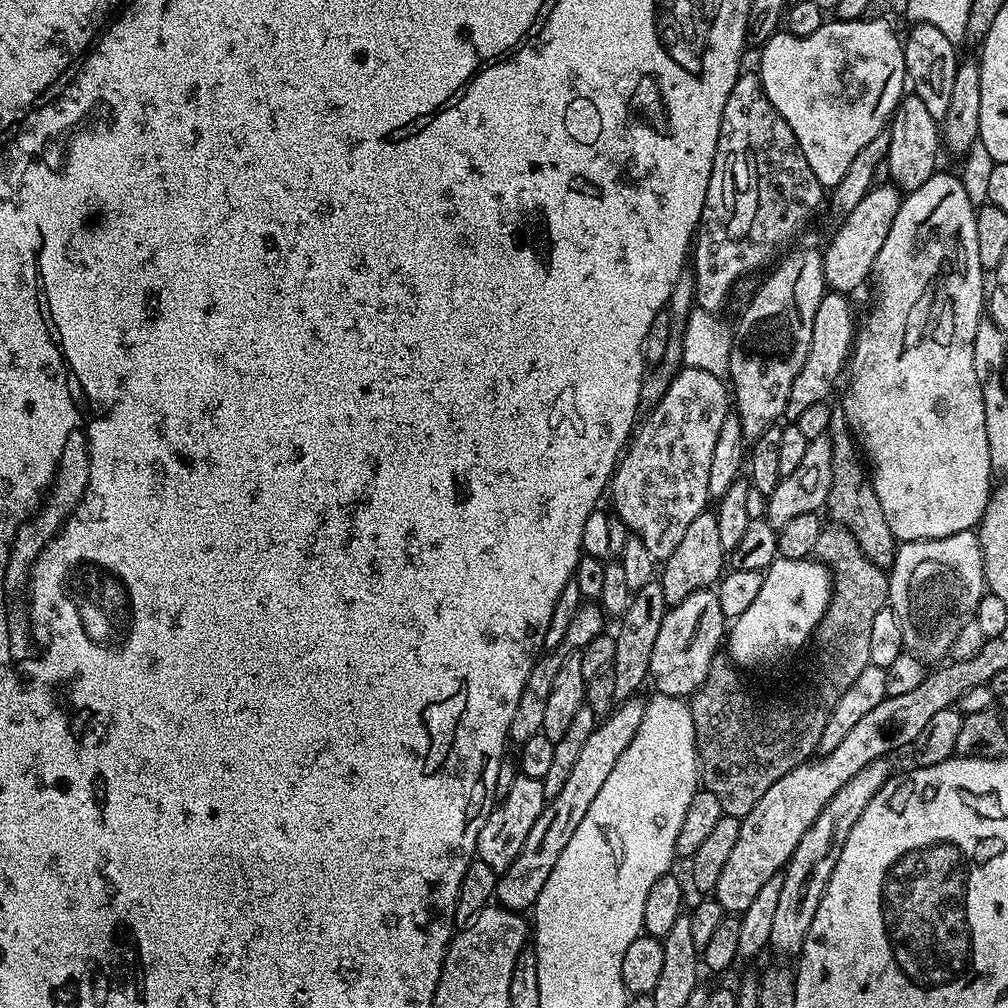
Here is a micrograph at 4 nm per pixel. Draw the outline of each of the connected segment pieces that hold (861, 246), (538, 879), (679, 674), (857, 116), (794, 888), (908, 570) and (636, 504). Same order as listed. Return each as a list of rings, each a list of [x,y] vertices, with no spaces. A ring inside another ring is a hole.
[[[885,182],[877,184],[866,194],[866,198],[862,198],[862,202],[858,202],[858,206],[854,206],[854,210],[850,210],[850,214],[846,219],[839,221],[836,233],[832,236],[832,241],[828,244],[828,249],[823,249],[824,258],[824,283],[831,291],[852,294],[855,288],[860,288],[872,275],[872,267],[878,258],[878,250],[882,250],[882,242],[886,242],[886,234],[890,234],[890,226],[894,226],[894,218],[898,218],[898,210],[900,209],[900,201],[902,193],[895,184]]]
[[[640,698],[619,701],[610,714],[597,723],[594,734],[586,738],[582,751],[574,761],[574,770],[570,770],[570,778],[566,778],[562,790],[558,790],[558,794],[545,803],[542,814],[538,814],[538,822],[534,822],[534,827],[530,829],[526,846],[522,846],[518,858],[510,862],[505,872],[499,873],[494,897],[499,907],[521,914],[527,913],[527,908],[528,911],[535,909],[538,894],[542,894],[542,886],[546,886],[550,870],[554,870],[562,850],[566,850],[566,842],[570,842],[574,830],[578,830],[578,822],[586,818],[590,802],[598,798],[598,790],[602,790],[606,778],[610,778],[610,770],[614,770],[618,758],[626,754],[626,746],[634,742],[634,734],[638,734],[638,726],[642,726],[644,706],[645,701]]]
[[[700,588],[694,594],[682,598],[682,602],[671,605],[662,618],[658,638],[654,641],[654,654],[650,654],[650,680],[656,683],[655,691],[661,696],[690,698],[702,686],[713,660],[717,659],[722,641],[726,636],[726,618],[712,588]]]
[[[832,18],[814,30],[814,34],[791,36],[787,30],[781,30],[759,49],[758,75],[766,98],[770,98],[774,110],[786,118],[786,126],[794,130],[796,145],[802,150],[806,162],[810,162],[814,178],[818,178],[825,190],[834,189],[838,182],[842,182],[846,170],[850,170],[850,162],[854,162],[862,146],[876,142],[876,137],[885,131],[892,113],[905,95],[904,46],[895,30],[886,21]]]
[[[887,759],[870,762],[870,766],[862,766],[846,786],[830,798],[830,802],[818,814],[818,818],[802,834],[802,842],[794,850],[794,854],[784,865],[782,873],[782,894],[778,894],[778,906],[774,910],[774,922],[768,939],[771,951],[799,953],[806,942],[806,934],[810,930],[810,922],[814,922],[814,914],[818,910],[818,902],[822,902],[822,894],[830,882],[830,874],[834,874],[834,866],[838,862],[838,854],[842,854],[842,846],[846,846],[846,838],[850,838],[850,830],[858,818],[862,818],[862,810],[882,790],[888,780],[890,769]]]
[[[962,531],[937,540],[910,540],[897,547],[888,572],[888,604],[900,623],[905,649],[923,660],[925,665],[935,665],[945,659],[944,655],[947,657],[951,653],[956,635],[975,617],[978,602],[985,594],[984,559],[980,538],[975,531]]]
[[[681,367],[676,375],[668,380],[666,394],[657,404],[651,405],[649,412],[652,413],[645,420],[643,417],[639,421],[630,443],[625,447],[617,463],[615,472],[612,473],[610,496],[612,492],[612,508],[622,522],[626,524],[629,533],[642,540],[643,545],[646,546],[656,562],[663,562],[670,558],[670,554],[674,554],[674,546],[678,546],[678,542],[682,542],[682,537],[686,535],[690,522],[694,522],[694,518],[698,518],[698,514],[702,514],[709,507],[708,483],[710,482],[710,462],[714,458],[714,445],[717,444],[718,434],[722,431],[722,422],[726,422],[726,418],[730,415],[730,388],[721,377],[714,374],[706,374],[706,370]]]

